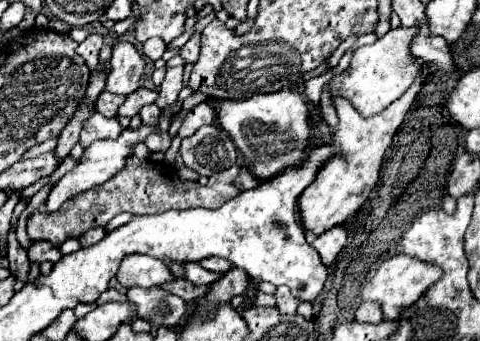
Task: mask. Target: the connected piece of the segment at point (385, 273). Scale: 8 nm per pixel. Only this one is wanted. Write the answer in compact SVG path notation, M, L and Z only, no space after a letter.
M399 254L399 256L387 258L379 266L377 274L373 276L373 280L363 286L361 298L363 300L375 300L375 302L379 302L381 308L383 308L383 318L385 320L397 320L399 314L403 312L403 308L409 308L409 304L415 304L423 296L423 292L427 292L427 288L431 284L435 284L441 276L443 276L443 270L439 266L427 264L427 262L417 260L413 256Z

